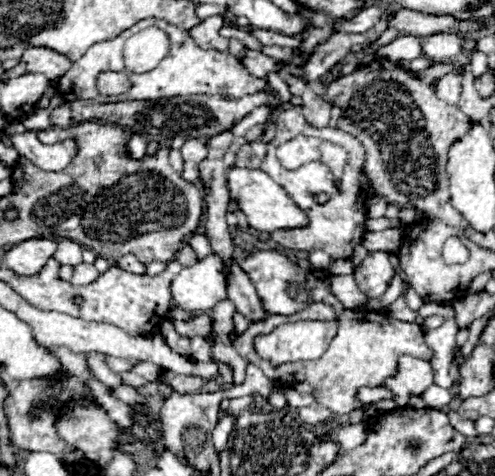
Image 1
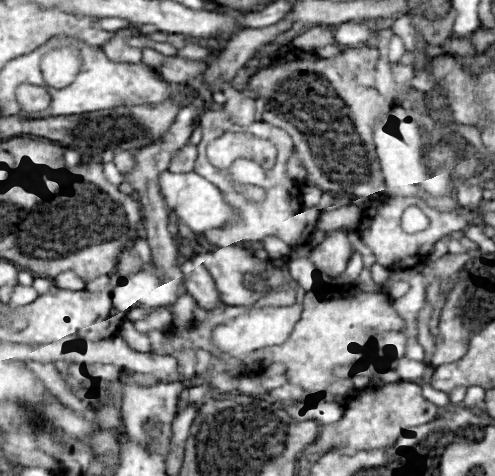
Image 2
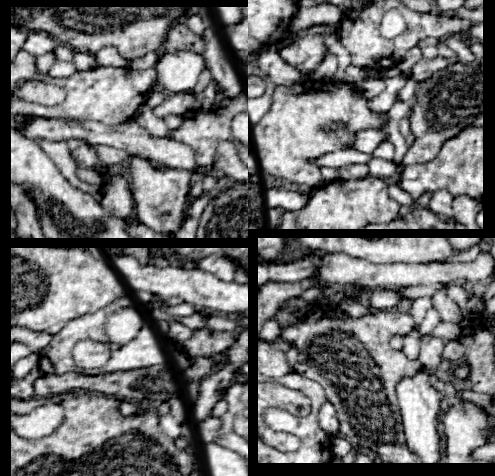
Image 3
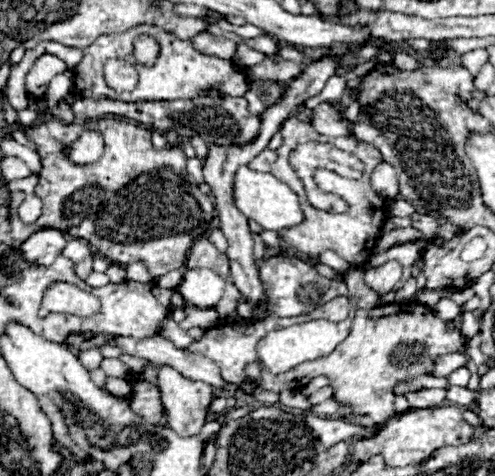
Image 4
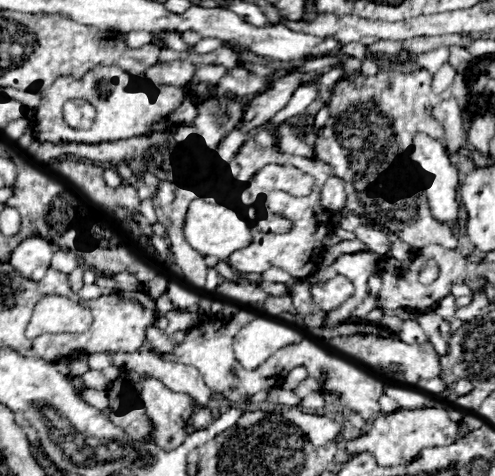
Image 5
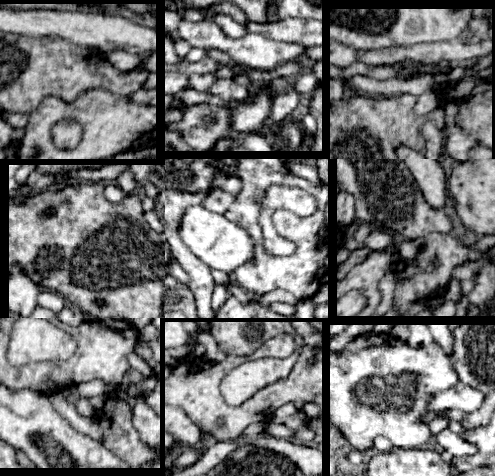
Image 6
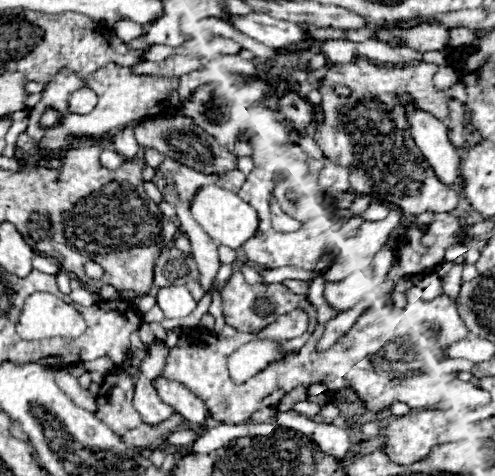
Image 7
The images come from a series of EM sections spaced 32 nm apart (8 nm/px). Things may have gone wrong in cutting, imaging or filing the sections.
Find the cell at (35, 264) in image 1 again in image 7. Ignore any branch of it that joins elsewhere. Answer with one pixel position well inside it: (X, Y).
(13, 254)

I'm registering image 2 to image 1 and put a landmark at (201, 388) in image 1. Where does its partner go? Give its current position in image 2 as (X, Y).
(160, 381)

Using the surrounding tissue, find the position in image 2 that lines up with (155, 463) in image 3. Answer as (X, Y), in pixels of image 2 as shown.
(103, 211)

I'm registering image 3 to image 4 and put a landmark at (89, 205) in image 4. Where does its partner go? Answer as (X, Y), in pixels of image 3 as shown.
(45, 475)

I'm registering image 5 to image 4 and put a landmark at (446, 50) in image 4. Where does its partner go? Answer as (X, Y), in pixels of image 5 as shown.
(410, 52)

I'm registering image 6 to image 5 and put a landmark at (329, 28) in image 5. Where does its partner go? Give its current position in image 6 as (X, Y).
(296, 32)

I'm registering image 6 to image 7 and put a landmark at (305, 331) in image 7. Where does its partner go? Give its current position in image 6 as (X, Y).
(291, 353)

